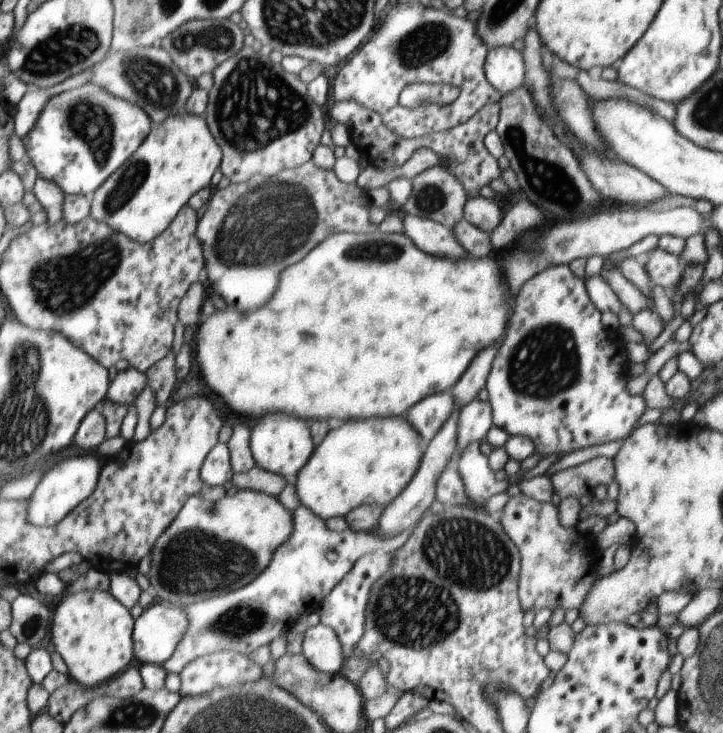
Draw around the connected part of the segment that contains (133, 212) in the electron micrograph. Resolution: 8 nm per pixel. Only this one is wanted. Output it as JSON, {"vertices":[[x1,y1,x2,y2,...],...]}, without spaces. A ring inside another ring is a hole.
{"vertices":[[183,110,153,128,133,160,121,166,92,195,90,216,105,222,137,242,151,242,171,227,172,222,197,192,211,185,221,150,213,140,205,116]]}

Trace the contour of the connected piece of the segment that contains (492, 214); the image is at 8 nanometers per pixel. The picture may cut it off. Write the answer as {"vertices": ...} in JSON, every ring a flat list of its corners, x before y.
{"vertices":[[468,198,463,205,462,218,477,230,490,233,501,220,500,203,486,198]]}

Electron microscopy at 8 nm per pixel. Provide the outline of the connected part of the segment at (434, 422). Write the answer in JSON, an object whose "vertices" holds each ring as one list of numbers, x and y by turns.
{"vertices":[[447,390,425,396,419,403,409,407,403,415,405,420,409,420,409,426,421,436,423,443,426,443,451,416,451,410,453,410,453,398,450,390]]}

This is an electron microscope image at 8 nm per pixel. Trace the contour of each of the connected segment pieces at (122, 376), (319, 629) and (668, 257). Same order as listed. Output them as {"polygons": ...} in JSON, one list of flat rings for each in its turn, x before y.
{"polygons":[[[129,366,119,371,111,380,107,397,113,404,135,405,135,401,147,386,149,386,149,380,145,373]],[[317,623,301,634,301,656,317,669,317,672,335,674,341,668,340,640,332,628]],[[658,247,651,250,652,253,645,263,644,269,651,284,661,286,665,292,671,292,679,286,684,266,679,257,668,253]]]}

